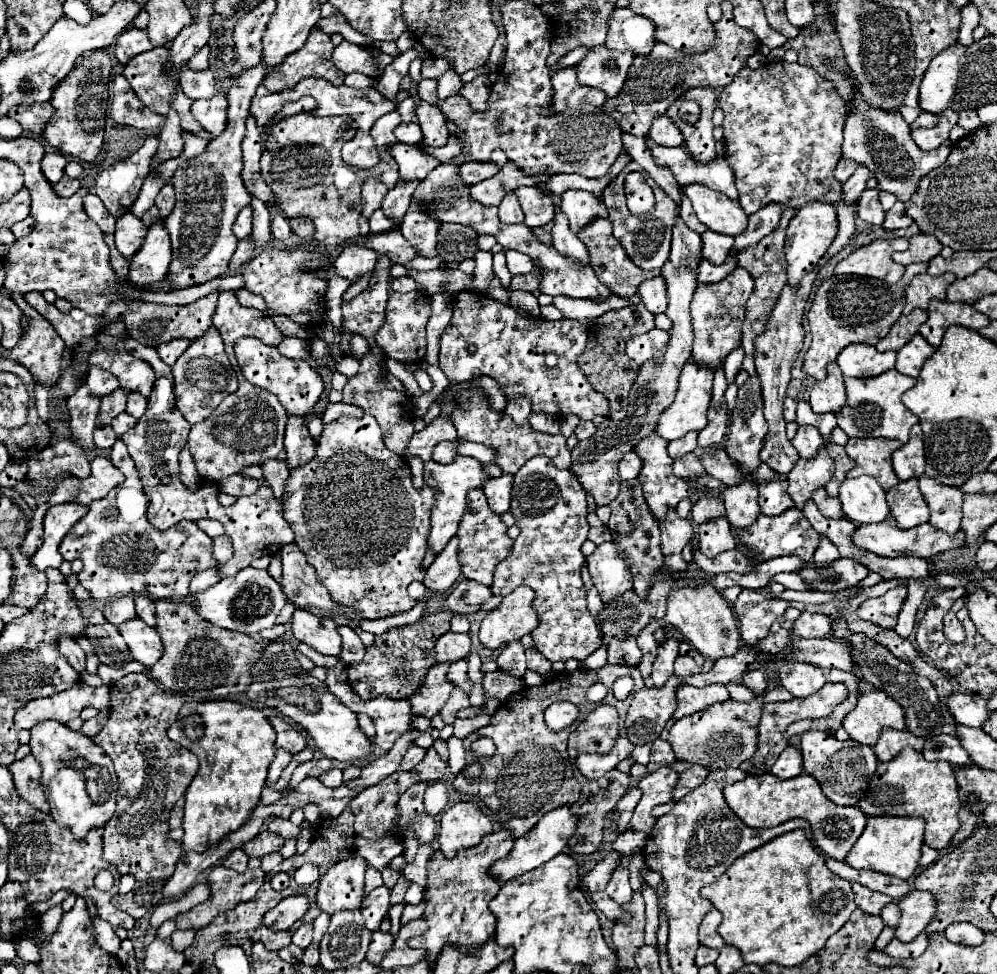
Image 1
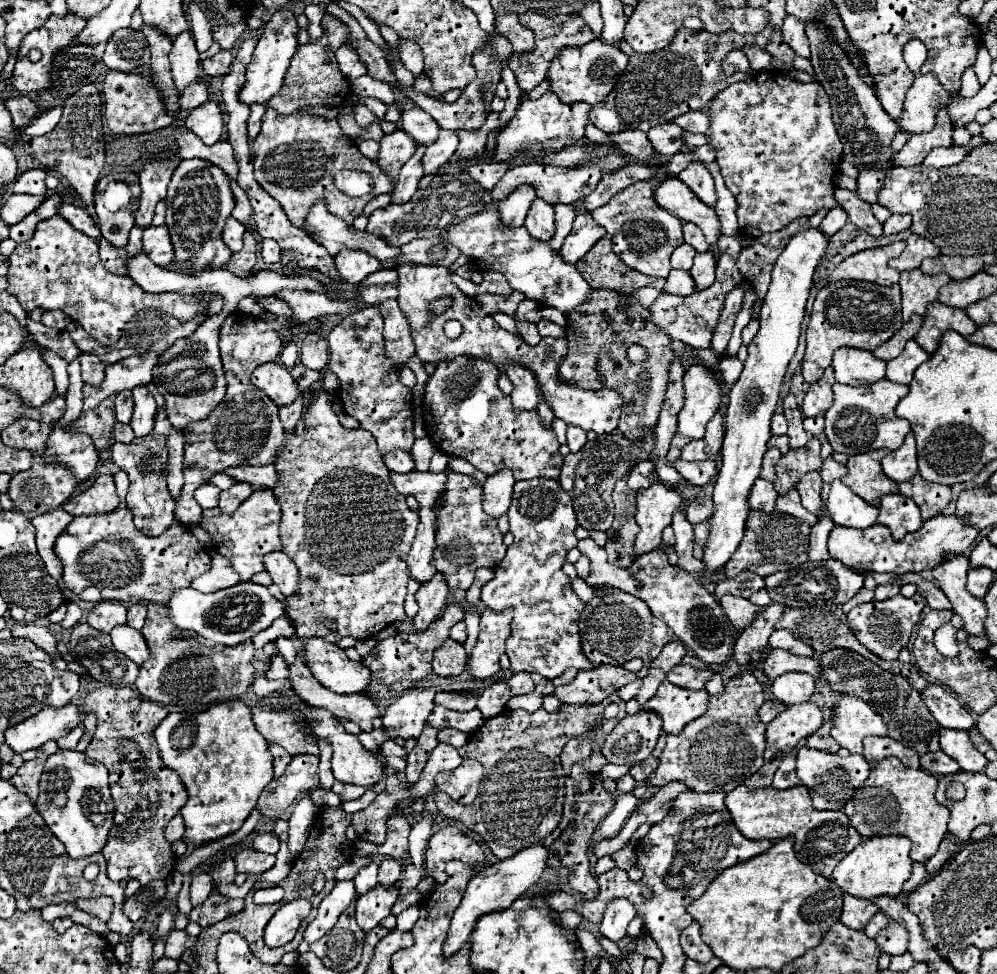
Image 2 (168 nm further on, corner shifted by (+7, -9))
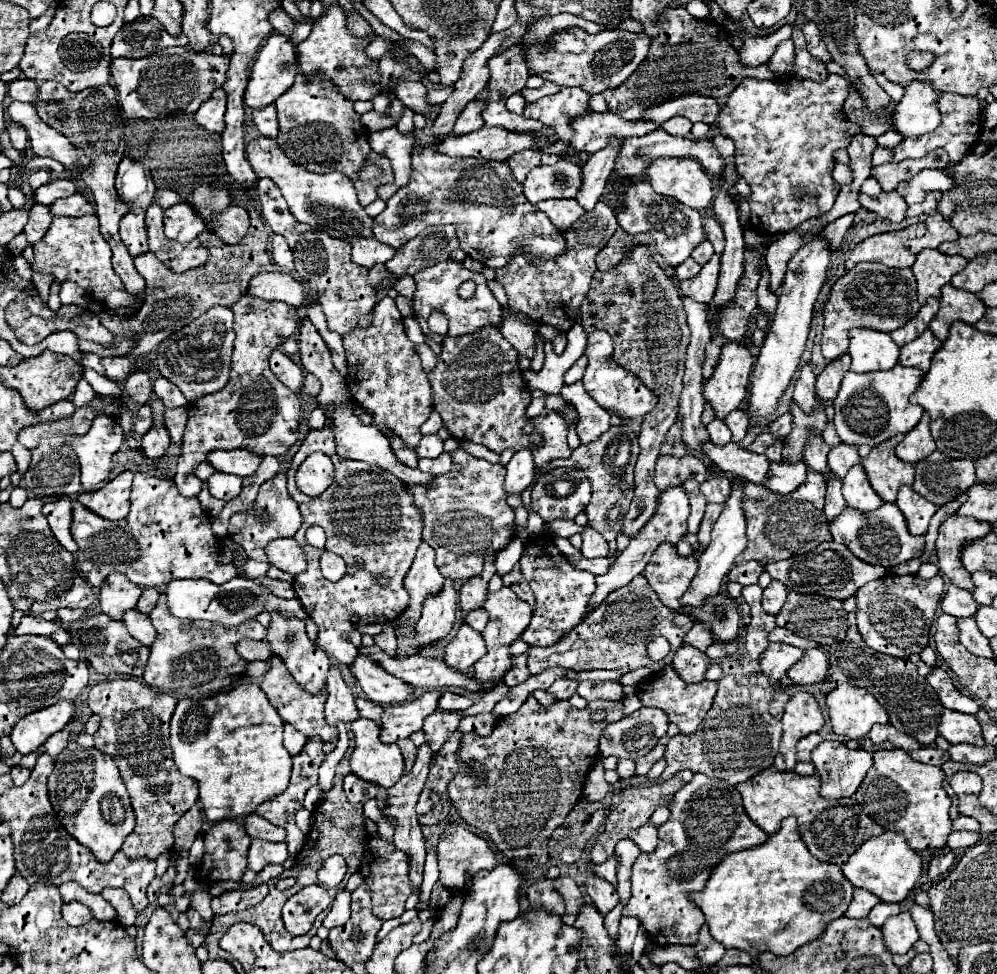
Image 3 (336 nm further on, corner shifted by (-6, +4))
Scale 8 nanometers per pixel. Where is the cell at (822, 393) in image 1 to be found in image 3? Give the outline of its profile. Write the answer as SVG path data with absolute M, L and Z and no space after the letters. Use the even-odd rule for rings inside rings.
M845 352L843 356L839 356L837 360L829 362L823 368L823 372L817 376L817 384L815 384L817 396L821 400L835 400L843 374L849 370L849 364L851 364L851 356Z

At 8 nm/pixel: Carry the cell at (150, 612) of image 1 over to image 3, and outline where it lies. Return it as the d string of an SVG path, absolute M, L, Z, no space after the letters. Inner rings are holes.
M155 588L143 590L143 594L141 594L139 602L137 602L137 610L143 612L143 614L149 614L155 608L157 600L159 600L159 590L155 590Z

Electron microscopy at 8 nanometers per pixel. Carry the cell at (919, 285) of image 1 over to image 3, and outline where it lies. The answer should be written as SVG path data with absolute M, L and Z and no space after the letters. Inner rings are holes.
M923 250L917 254L917 262L913 264L913 274L917 278L917 296L919 296L919 302L925 304L927 298L935 296L935 298L941 298L941 286L949 284L951 282L951 276L961 272L965 268L967 260L963 256L947 256L947 254L941 254L939 250Z

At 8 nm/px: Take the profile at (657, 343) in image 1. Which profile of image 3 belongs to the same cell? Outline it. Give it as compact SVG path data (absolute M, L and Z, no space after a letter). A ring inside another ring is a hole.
M675 422L669 428L659 452L661 454L671 454L671 456L685 456L687 454L687 448L685 448L685 444L681 440L681 422Z

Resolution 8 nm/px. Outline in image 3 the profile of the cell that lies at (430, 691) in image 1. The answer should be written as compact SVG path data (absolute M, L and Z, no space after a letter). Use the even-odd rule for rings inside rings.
M423 692L419 698L413 702L397 704L397 706L387 706L381 716L381 734L379 738L385 744L393 744L399 738L409 738L413 732L421 730L421 724L429 712L435 712L437 702L439 702L439 692Z

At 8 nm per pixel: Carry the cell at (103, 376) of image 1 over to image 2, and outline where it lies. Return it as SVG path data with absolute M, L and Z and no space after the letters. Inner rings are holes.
M82 353L80 355L80 365L82 365L82 381L88 385L100 385L104 381L104 363L92 355L92 353Z

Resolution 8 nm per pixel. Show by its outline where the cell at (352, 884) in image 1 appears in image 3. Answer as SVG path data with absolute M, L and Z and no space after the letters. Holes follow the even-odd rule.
M341 890L341 892L335 896L329 914L325 916L323 926L325 926L325 928L335 928L335 926L345 924L345 922L349 920L349 904L351 904L351 892L349 892L349 890Z

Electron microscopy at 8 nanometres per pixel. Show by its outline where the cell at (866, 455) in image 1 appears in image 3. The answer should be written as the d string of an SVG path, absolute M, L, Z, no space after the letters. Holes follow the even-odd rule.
M903 434L877 444L871 454L861 460L873 490L885 502L895 502L899 486L911 486L915 478L915 466L899 460L895 454L895 446L899 444L899 440L903 440Z

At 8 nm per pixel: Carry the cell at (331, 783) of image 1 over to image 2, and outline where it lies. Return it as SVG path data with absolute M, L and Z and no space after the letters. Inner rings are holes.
M316 787L312 789L312 803L314 805L330 805L330 807L336 807L342 803L342 799L334 793L334 791L326 791L324 787Z

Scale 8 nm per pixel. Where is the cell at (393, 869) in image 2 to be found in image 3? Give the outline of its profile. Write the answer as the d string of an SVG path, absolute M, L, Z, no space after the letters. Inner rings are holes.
M427 744L419 746L419 754L417 754L417 760L415 760L415 766L411 772L403 774L401 780L387 790L387 804L383 808L383 814L387 818L393 818L395 820L395 846L399 850L403 850L409 860L411 860L411 872L409 872L409 880L411 880L411 886L413 890L419 890L421 888L421 880L423 880L423 864L425 864L425 838L423 838L423 832L421 832L421 826L417 822L417 814L415 814L415 804L417 804L417 798L425 786L425 780L429 776L429 764L433 760L433 752L429 750Z

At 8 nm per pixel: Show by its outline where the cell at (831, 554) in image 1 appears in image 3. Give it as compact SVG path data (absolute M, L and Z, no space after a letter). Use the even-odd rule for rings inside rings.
M829 476L827 480L827 496L825 496L825 516L831 522L845 508L845 498L841 494L841 478Z

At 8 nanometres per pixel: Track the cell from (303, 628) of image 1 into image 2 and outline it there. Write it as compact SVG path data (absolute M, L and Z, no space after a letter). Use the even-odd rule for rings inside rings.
M300 639L304 647L304 661L312 675L334 693L360 693L370 681L370 669L346 657L344 649L322 639Z

